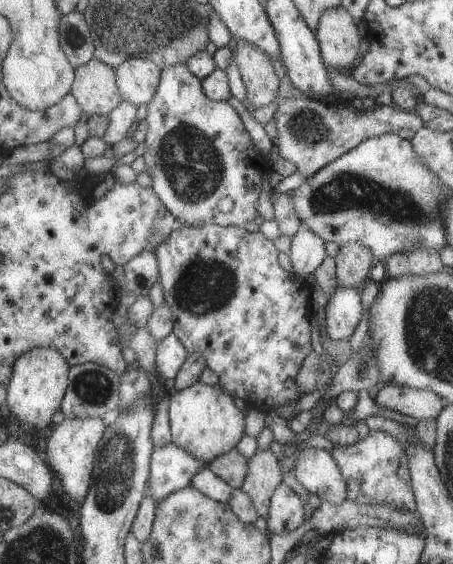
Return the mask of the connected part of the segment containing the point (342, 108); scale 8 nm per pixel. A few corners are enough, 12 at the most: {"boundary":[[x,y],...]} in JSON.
{"boundary":[[279,97],[279,156],[309,178],[366,138],[422,127],[393,104]]}

